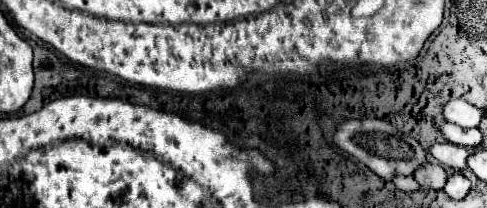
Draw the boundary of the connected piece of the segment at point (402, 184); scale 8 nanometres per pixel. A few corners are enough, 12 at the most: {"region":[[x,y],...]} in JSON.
{"region":[[396,175],[392,183],[400,191],[416,191],[420,185],[410,175]]}

